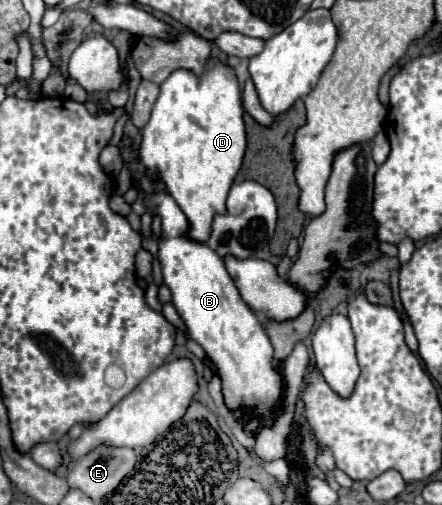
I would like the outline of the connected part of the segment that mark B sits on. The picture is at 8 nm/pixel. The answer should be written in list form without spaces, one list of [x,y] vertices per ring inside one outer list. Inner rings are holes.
[[[144,170],[136,172],[134,178],[148,194],[148,210],[162,218],[158,258],[162,264],[164,284],[172,292],[172,304],[184,320],[190,338],[204,348],[208,360],[216,366],[222,380],[226,408],[242,426],[246,436],[256,438],[262,428],[274,426],[280,400],[284,398],[284,378],[276,366],[278,362],[274,360],[270,338],[266,336],[266,330],[258,322],[256,314],[238,296],[238,290],[224,268],[224,260],[210,250],[208,244],[198,244],[186,238],[188,220],[164,186],[156,184],[156,180],[148,180]]]

